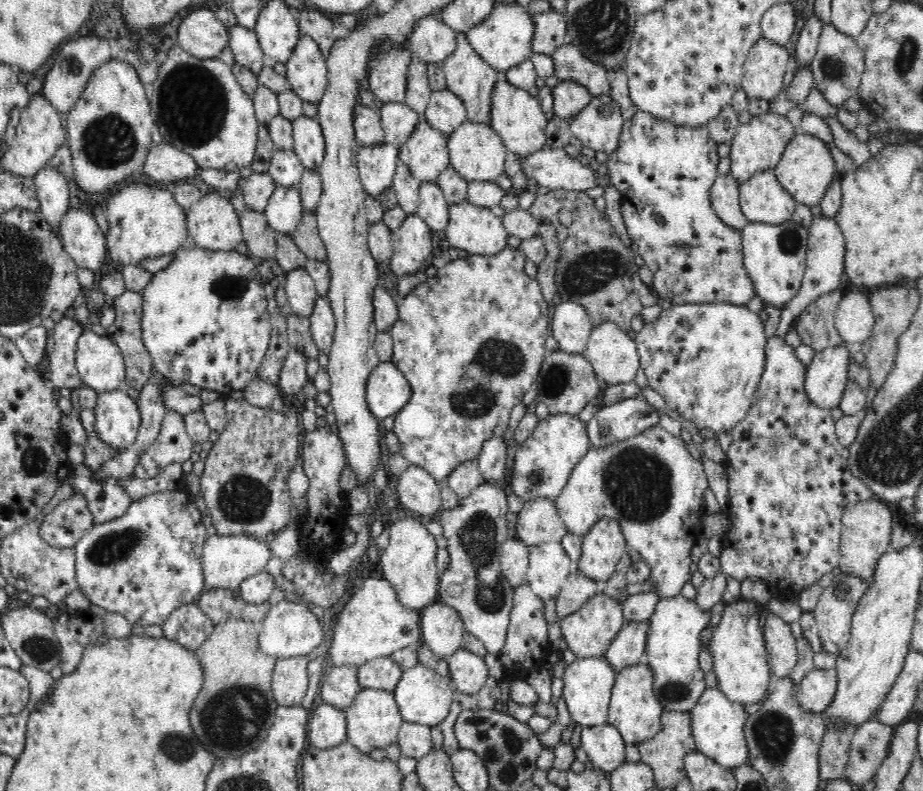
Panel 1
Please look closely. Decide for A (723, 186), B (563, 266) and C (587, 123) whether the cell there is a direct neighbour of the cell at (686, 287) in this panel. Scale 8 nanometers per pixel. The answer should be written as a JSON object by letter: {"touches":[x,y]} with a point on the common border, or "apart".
{"A":{"touches":[715,212]},"B":{"touches":[568,189]},"C":{"touches":[617,139]}}

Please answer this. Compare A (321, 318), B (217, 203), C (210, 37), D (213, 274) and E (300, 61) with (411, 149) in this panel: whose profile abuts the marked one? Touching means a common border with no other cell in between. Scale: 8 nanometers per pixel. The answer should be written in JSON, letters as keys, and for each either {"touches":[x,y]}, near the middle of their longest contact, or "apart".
{"A":"apart","B":"apart","C":"apart","D":"apart","E":"apart"}

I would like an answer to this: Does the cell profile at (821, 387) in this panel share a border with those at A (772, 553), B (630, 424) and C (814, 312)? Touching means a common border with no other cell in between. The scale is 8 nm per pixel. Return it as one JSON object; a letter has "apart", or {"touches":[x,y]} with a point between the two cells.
{"A":{"touches":[807,396]},"B":"apart","C":{"touches":[828,346]}}

